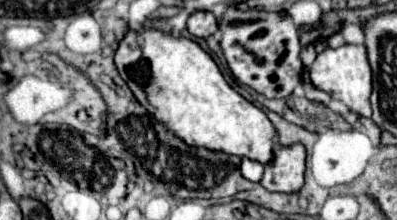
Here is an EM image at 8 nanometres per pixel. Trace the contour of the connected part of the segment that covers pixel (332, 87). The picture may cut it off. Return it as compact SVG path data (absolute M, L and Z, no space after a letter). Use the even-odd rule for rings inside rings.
M342 45L338 49L326 47L322 53L318 53L316 61L310 67L310 79L312 83L326 91L330 97L342 101L350 111L360 113L364 117L372 115L370 109L370 93L372 93L372 73L366 57L366 47L364 45Z

